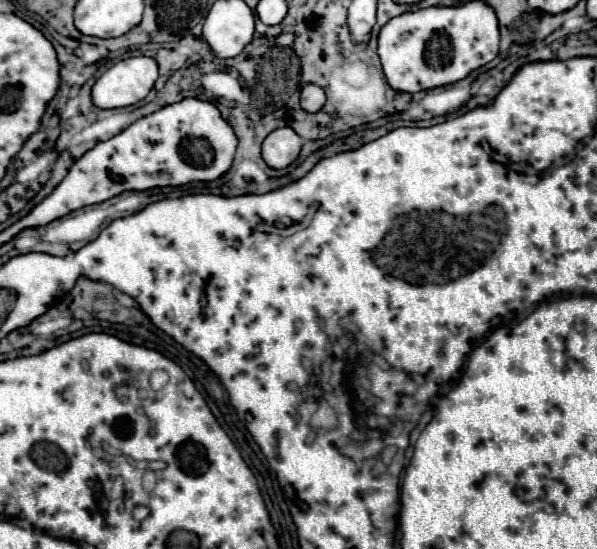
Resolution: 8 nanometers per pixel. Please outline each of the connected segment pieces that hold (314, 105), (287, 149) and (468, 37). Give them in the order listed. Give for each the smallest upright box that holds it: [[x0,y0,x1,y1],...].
[[300,83,326,113],[262,127,302,169],[378,1,500,93]]

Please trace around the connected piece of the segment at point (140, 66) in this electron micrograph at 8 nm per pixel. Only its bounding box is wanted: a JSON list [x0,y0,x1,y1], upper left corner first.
[92,57,158,109]

